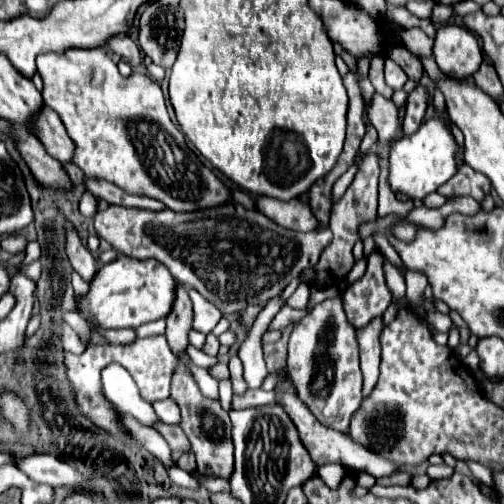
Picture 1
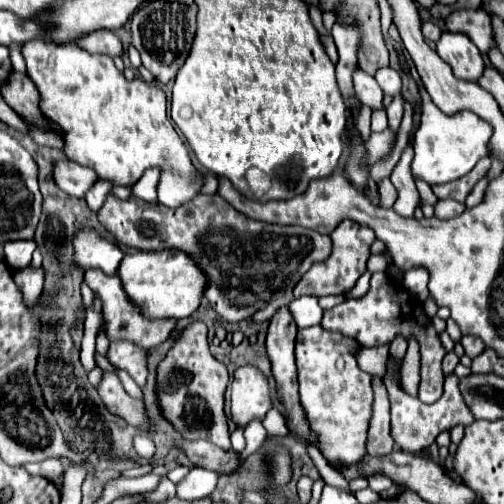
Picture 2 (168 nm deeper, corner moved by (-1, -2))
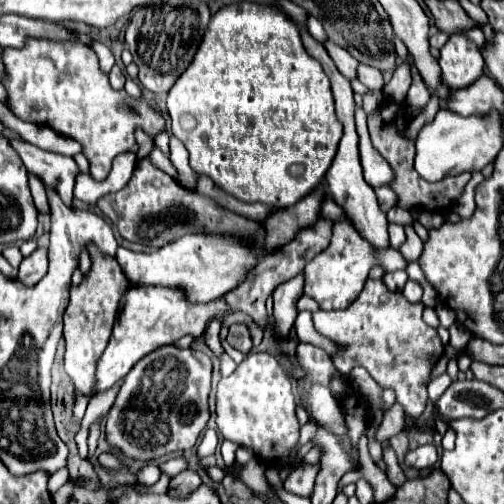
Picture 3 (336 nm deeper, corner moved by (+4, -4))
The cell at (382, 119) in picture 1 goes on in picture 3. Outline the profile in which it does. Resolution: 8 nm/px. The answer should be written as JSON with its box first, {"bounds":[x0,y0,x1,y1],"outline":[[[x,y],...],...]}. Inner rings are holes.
{"bounds":[324,40,358,80],"outline":[[[326,40],[324,46],[326,46],[330,58],[334,60],[336,68],[338,68],[348,80],[356,80],[356,78],[358,78],[358,72],[356,72],[356,68],[358,68],[358,60],[352,58],[344,48],[338,48],[336,44],[332,44],[330,40]]]}

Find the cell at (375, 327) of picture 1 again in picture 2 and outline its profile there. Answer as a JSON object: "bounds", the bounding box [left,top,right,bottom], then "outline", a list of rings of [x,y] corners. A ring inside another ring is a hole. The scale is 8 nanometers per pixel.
{"bounds":[367,378,395,456],"outline":[[[373,378],[373,390],[375,390],[375,402],[367,438],[367,452],[375,456],[387,456],[391,454],[395,442],[391,438],[391,424],[389,424],[389,398],[381,378]]]}

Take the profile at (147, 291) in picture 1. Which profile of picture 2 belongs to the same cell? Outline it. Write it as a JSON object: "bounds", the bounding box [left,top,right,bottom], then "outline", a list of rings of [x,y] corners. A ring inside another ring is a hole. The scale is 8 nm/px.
{"bounds":[119,250,207,318],"outline":[[[155,250],[155,252],[137,252],[127,254],[121,260],[119,272],[123,288],[129,298],[143,308],[147,318],[189,318],[203,300],[203,290],[207,288],[207,274],[191,262],[189,254],[183,250]]]}

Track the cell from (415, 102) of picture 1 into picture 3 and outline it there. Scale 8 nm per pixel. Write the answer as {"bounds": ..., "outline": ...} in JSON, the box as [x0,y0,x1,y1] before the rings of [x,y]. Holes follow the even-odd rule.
{"bounds":[400,224,422,260],"outline":[[[410,224],[404,226],[404,232],[406,232],[406,242],[400,246],[400,252],[406,260],[416,260],[418,252],[422,252],[422,240],[418,238],[418,234]]]}

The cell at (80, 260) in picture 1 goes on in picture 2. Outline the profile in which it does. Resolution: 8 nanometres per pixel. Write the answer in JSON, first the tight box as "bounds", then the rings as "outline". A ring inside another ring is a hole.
{"bounds":[85,270,177,352],"outline":[[[87,270],[85,272],[85,282],[89,284],[91,290],[95,290],[101,300],[103,300],[103,316],[105,316],[105,334],[109,338],[109,342],[119,342],[119,340],[127,340],[135,346],[139,346],[143,352],[149,352],[153,348],[157,348],[159,344],[163,344],[165,340],[169,340],[175,332],[175,326],[177,326],[177,320],[149,320],[141,314],[139,306],[135,306],[125,290],[123,290],[123,284],[121,284],[121,278],[115,274],[115,276],[107,276],[103,274],[101,270]]]}

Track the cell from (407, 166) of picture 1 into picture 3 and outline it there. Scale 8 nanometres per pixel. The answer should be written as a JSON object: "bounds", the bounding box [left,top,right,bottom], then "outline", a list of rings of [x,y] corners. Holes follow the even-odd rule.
{"bounds":[414,108,502,182],"outline":[[[440,108],[432,122],[428,122],[416,138],[414,170],[428,182],[444,180],[446,176],[458,176],[466,170],[478,172],[490,164],[502,148],[502,122],[496,112],[486,118],[460,116],[452,110]]]}

